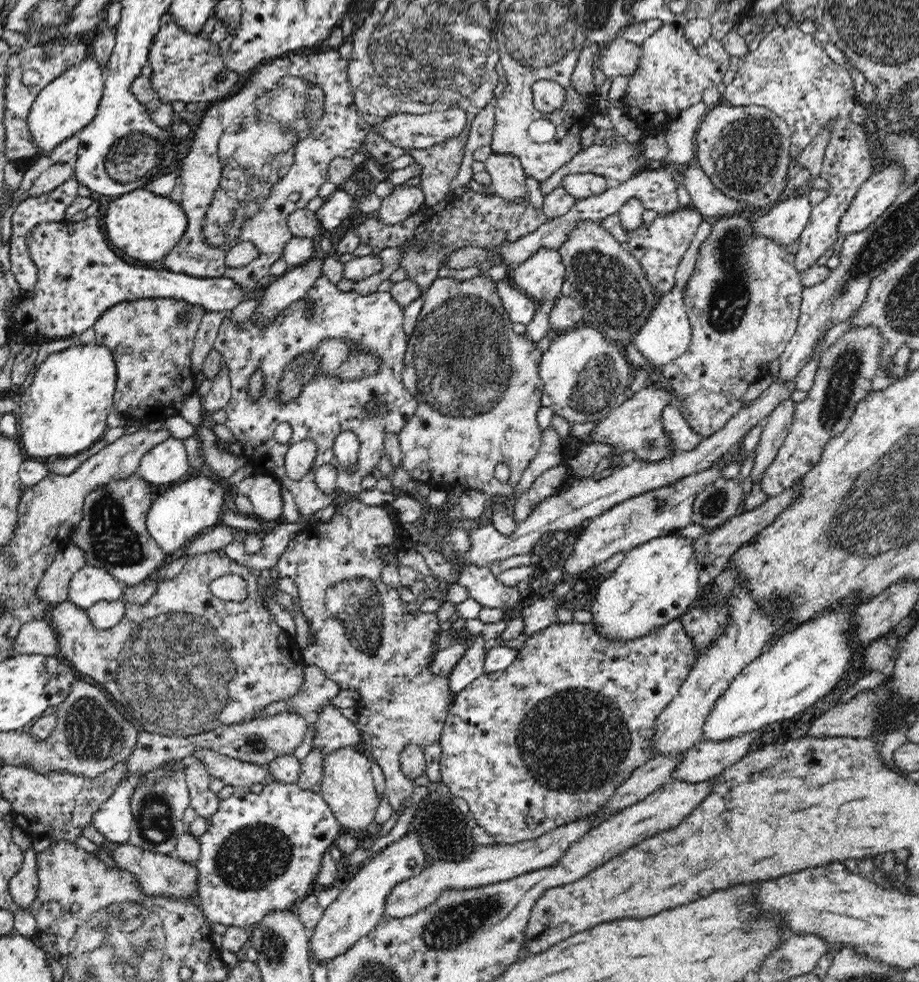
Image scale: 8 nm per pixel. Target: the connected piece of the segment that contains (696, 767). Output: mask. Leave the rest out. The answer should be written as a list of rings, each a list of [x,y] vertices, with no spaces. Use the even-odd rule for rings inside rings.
[[[760,728],[756,732],[740,734],[722,742],[697,742],[687,750],[669,781],[706,782],[715,778],[746,756],[750,752],[749,746],[753,740],[758,740],[765,730],[766,728]]]

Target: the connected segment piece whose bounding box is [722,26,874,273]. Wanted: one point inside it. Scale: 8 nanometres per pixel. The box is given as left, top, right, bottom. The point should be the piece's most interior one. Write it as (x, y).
(789, 73)

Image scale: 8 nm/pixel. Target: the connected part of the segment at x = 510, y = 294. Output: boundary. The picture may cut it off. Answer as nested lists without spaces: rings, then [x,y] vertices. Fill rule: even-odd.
[[[509,277],[495,283],[504,310],[509,314],[512,322],[522,322],[527,325],[534,316],[537,303],[518,291]]]

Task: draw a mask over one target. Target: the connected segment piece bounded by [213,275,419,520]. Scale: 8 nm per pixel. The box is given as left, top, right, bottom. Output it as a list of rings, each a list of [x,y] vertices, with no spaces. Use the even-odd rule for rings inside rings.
[[[320,275],[316,280],[315,280],[315,284],[314,284],[314,288],[310,290],[310,292],[308,292],[307,296],[305,299],[301,299],[298,300],[297,302],[292,303],[287,309],[286,312],[284,314],[282,314],[281,316],[278,316],[275,321],[273,323],[271,323],[268,327],[266,327],[265,329],[260,329],[260,328],[256,328],[253,325],[253,322],[251,322],[251,320],[247,319],[242,326],[239,325],[233,325],[231,323],[231,319],[230,319],[230,314],[231,311],[225,312],[225,316],[223,318],[223,321],[221,322],[221,325],[219,327],[219,331],[217,333],[217,337],[215,339],[215,344],[214,347],[220,354],[222,357],[222,360],[224,361],[224,364],[227,365],[229,373],[230,373],[230,386],[232,389],[231,392],[231,399],[229,400],[229,403],[225,406],[225,412],[226,412],[226,421],[225,421],[225,425],[230,429],[230,432],[232,432],[233,437],[237,440],[240,441],[240,444],[243,445],[243,456],[244,458],[246,458],[247,460],[247,464],[249,464],[250,466],[252,466],[254,468],[252,474],[254,475],[264,475],[264,476],[269,476],[269,477],[274,477],[277,481],[279,481],[279,483],[286,487],[286,489],[291,493],[292,497],[291,497],[291,501],[293,501],[296,504],[296,507],[298,507],[298,513],[302,514],[302,519],[304,520],[308,520],[312,514],[318,512],[319,510],[322,510],[332,504],[334,504],[334,494],[324,494],[324,492],[322,492],[322,490],[320,490],[320,488],[318,487],[318,485],[316,485],[316,482],[314,481],[314,472],[318,469],[319,466],[322,466],[322,464],[332,464],[332,466],[334,466],[334,468],[336,468],[337,470],[337,490],[336,493],[341,493],[341,494],[351,494],[351,495],[358,495],[360,492],[363,492],[365,489],[362,486],[362,479],[366,476],[366,475],[370,475],[372,473],[372,471],[378,466],[378,462],[381,460],[381,458],[383,456],[386,456],[385,454],[385,448],[384,448],[384,437],[386,437],[386,434],[388,433],[396,433],[400,432],[400,429],[406,424],[406,422],[408,422],[409,418],[412,418],[412,415],[415,413],[415,410],[417,409],[418,406],[418,401],[419,399],[417,399],[415,396],[412,396],[407,390],[406,388],[404,388],[403,382],[402,382],[402,369],[404,366],[404,355],[405,355],[405,350],[407,347],[407,340],[408,340],[408,336],[409,334],[405,331],[404,325],[403,325],[403,310],[404,310],[404,306],[400,306],[400,303],[396,302],[396,300],[392,299],[392,295],[390,295],[390,292],[376,292],[370,295],[358,295],[358,292],[353,292],[350,291],[348,293],[344,293],[341,292],[340,290],[338,290],[338,288],[336,287],[336,284],[332,283],[330,281],[330,279],[328,279],[328,277],[326,275]],[[307,300],[309,301],[313,301],[314,302],[314,308],[316,308],[316,311],[314,313],[313,317],[306,317],[305,313],[306,313],[306,303]],[[256,369],[260,369],[260,371],[262,371],[262,379],[264,379],[264,392],[262,392],[262,396],[260,396],[260,398],[258,398],[258,400],[254,400],[254,402],[252,402],[248,397],[247,397],[247,390],[245,390],[245,386],[247,385],[248,379],[251,377],[251,374],[256,370]],[[282,374],[284,374],[284,378],[286,378],[286,380],[284,380],[284,386],[292,386],[292,390],[290,390],[290,392],[296,392],[296,394],[298,394],[298,388],[296,388],[296,386],[302,386],[302,384],[306,384],[306,382],[308,382],[308,380],[298,380],[298,378],[306,378],[306,376],[310,376],[310,378],[313,378],[310,380],[309,385],[308,383],[306,385],[303,386],[302,391],[299,394],[299,397],[295,398],[295,401],[289,401],[287,402],[287,405],[280,405],[280,402],[276,402],[276,394],[278,394],[278,392],[276,392],[276,388],[278,388],[278,384],[280,384],[280,380],[282,380]],[[372,400],[377,400],[377,402],[379,402],[379,407],[377,409],[374,409],[373,411],[368,411],[368,409],[366,409],[366,404],[368,404],[368,402],[372,402]],[[281,422],[287,422],[288,426],[291,426],[292,428],[292,435],[291,438],[289,439],[288,442],[286,442],[285,444],[282,444],[280,442],[277,442],[276,439],[274,439],[273,434],[274,434],[274,430],[276,430],[276,426],[280,426]],[[346,431],[352,431],[354,434],[356,434],[356,436],[358,437],[359,440],[359,457],[357,458],[357,467],[353,470],[353,471],[346,471],[346,469],[344,469],[344,467],[342,467],[342,465],[338,462],[337,456],[334,454],[333,451],[333,444],[335,441],[336,436],[338,436],[338,434],[340,434],[341,432],[346,432]],[[301,440],[313,440],[316,443],[317,446],[317,455],[315,456],[314,462],[313,462],[313,468],[310,469],[310,472],[308,474],[306,474],[306,476],[304,476],[304,478],[301,478],[299,481],[295,481],[290,479],[290,477],[287,475],[286,469],[285,469],[285,454],[287,453],[287,450],[290,448],[290,446],[292,446],[292,444],[294,444],[295,442],[300,442]]]

